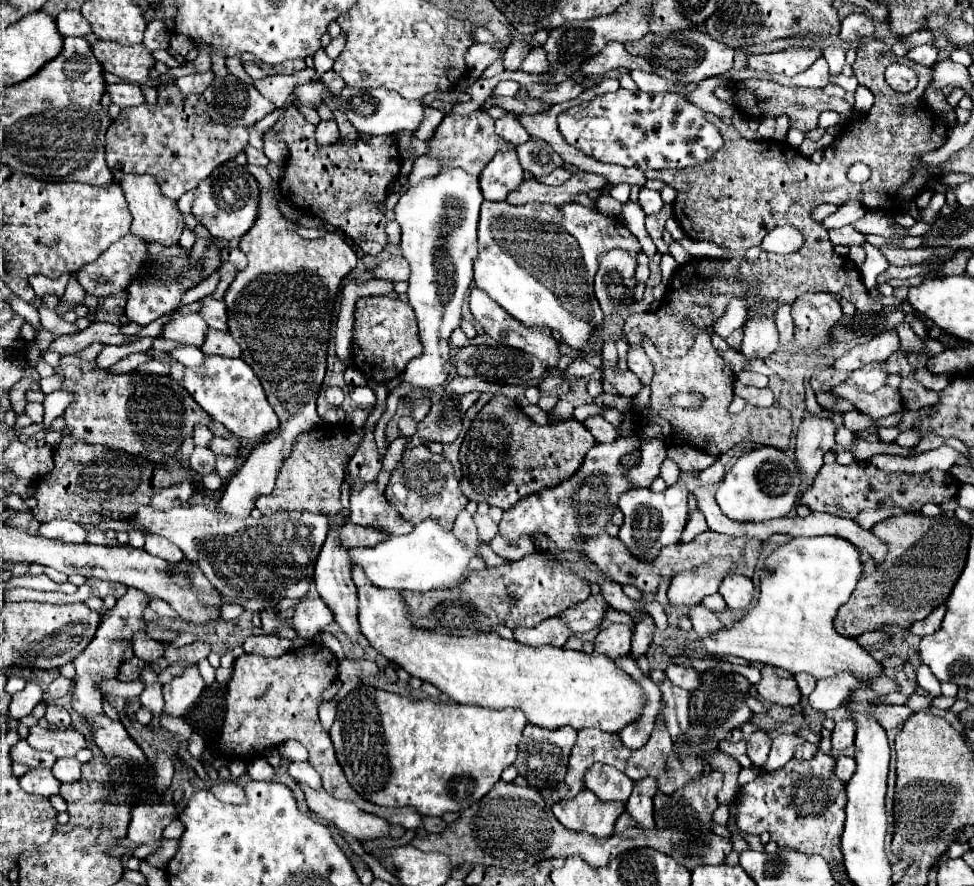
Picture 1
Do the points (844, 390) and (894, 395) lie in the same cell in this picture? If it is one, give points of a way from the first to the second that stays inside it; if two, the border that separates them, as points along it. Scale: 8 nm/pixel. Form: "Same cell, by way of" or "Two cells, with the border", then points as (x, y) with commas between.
Same cell, by way of (880, 400)

